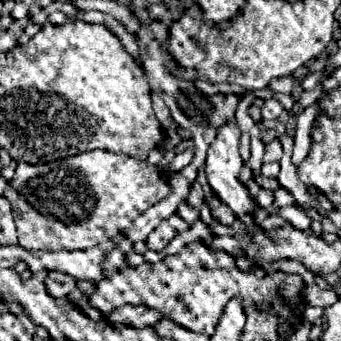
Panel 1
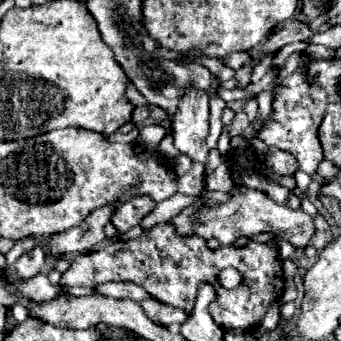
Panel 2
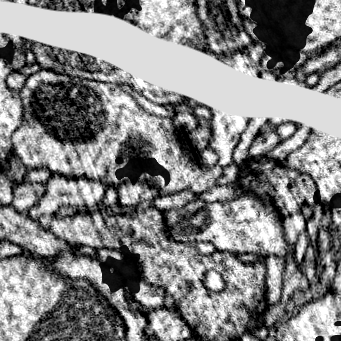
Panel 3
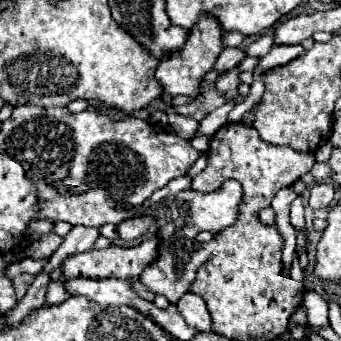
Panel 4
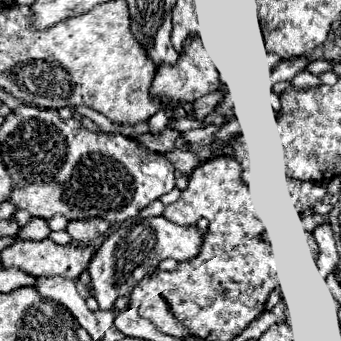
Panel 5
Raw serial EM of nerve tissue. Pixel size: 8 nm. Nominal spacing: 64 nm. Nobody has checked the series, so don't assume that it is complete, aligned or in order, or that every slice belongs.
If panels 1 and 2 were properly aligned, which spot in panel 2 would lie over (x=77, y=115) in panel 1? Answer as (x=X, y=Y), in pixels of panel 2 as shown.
(x=45, y=95)

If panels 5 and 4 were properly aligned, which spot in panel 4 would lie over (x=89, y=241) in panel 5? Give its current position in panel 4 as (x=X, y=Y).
(x=137, y=241)

